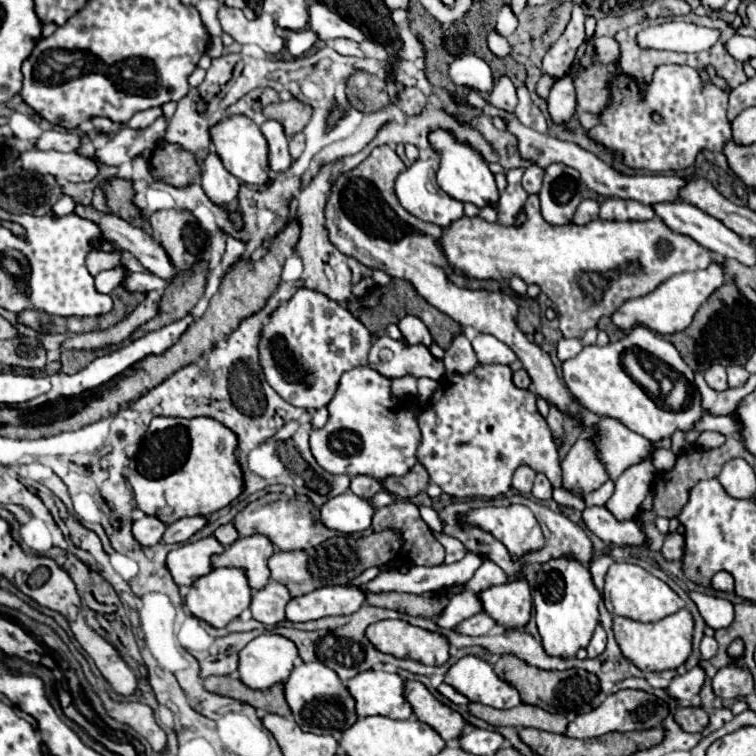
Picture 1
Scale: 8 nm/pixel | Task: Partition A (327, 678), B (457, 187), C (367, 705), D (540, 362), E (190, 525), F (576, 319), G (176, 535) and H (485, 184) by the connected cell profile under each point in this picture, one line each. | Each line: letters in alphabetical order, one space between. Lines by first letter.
A
B H
C
D
E G
F

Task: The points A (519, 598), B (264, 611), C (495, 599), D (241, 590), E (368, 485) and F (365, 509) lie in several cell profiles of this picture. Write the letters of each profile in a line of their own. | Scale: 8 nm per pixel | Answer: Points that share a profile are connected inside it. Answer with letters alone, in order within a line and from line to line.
A C
B
D
E
F

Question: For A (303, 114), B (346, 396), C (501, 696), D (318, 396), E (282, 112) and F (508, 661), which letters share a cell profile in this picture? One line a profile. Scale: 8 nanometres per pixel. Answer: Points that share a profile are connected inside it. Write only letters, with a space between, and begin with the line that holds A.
A E
B
C
D
F

